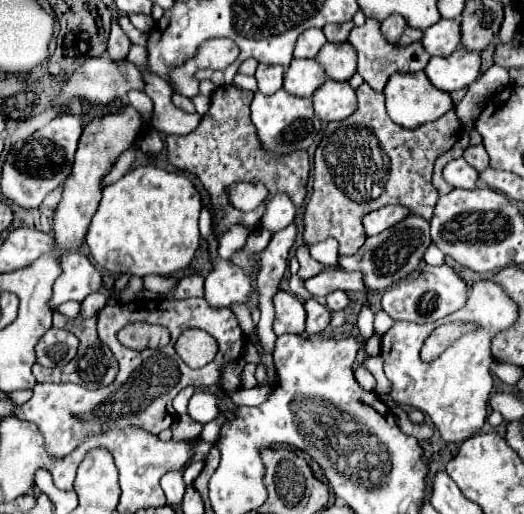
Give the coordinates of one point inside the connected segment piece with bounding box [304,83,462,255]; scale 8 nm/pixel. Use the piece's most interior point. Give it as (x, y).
(366, 161)

